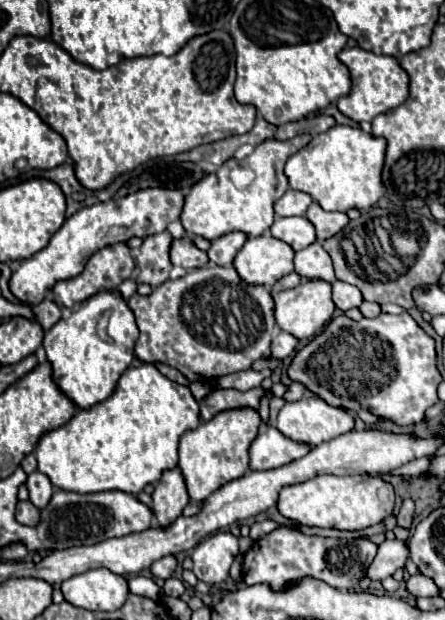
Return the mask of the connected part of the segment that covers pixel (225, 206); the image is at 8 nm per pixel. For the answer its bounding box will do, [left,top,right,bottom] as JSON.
[181,135,311,241]

